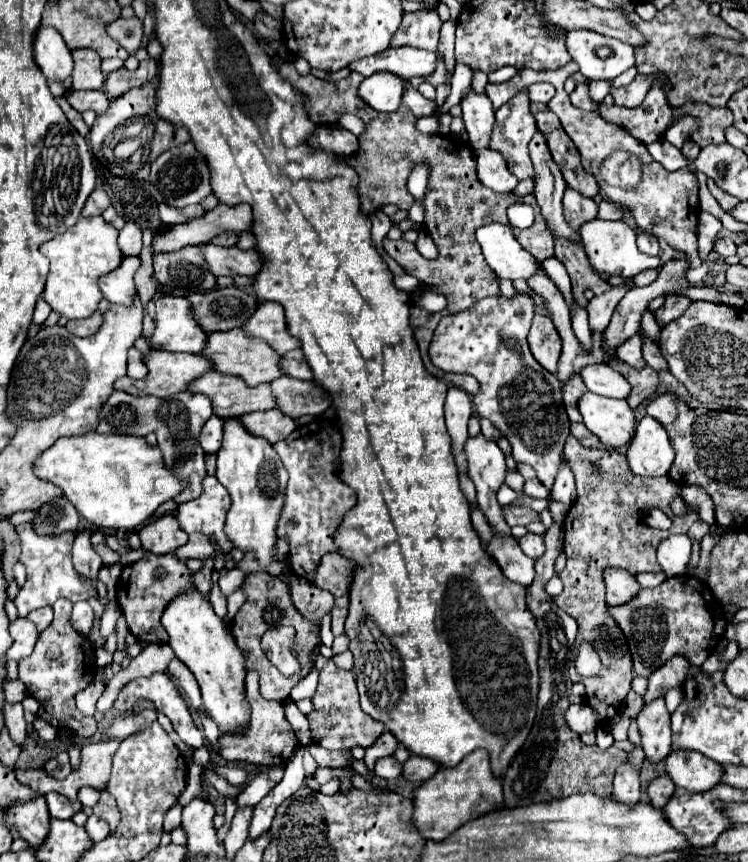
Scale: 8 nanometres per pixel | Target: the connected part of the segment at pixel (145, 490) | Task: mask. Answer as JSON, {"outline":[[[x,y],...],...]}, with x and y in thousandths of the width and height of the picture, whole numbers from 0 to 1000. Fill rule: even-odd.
{"outline":[[[119,500],[114,505],[82,507],[44,537],[44,549],[76,563],[98,584],[103,595],[135,614],[180,614],[207,590],[231,579],[245,560],[218,542],[215,523],[199,519],[191,507],[162,507]]]}

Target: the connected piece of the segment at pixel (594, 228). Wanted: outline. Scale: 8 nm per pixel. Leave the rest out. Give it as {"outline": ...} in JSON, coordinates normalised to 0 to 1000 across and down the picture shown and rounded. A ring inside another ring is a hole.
{"outline":[[[793,254],[793,256],[785,256],[774,266],[774,270],[777,270],[777,280],[779,280],[779,287],[782,287],[787,305],[793,307],[795,314],[801,314],[806,319],[849,321],[860,312],[881,310],[881,297],[865,298],[862,294],[857,294],[852,289],[849,268],[836,256],[803,256],[803,254]]]}

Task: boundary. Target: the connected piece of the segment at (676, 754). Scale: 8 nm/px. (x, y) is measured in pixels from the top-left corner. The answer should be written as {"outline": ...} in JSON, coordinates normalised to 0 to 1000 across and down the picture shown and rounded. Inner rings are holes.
{"outline":[[[921,869],[897,871],[889,881],[889,894],[905,913],[921,918],[951,915],[961,908],[959,901],[964,901],[964,887]]]}

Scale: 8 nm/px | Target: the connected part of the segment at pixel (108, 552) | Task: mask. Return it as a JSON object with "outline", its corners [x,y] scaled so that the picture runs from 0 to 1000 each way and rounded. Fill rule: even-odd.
{"outline":[[[132,630],[132,632],[127,632],[127,639],[135,644],[135,648],[138,648],[140,655],[148,655],[148,653],[156,653],[156,651],[159,651],[159,642],[151,639],[151,637],[146,637],[143,630]]]}

